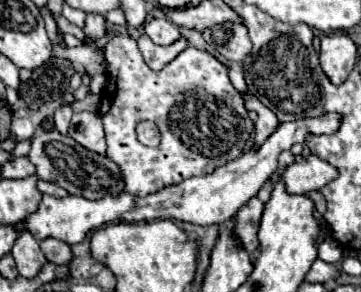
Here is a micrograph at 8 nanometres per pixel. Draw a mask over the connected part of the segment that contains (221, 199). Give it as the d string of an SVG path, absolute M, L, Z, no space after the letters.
M322 113L318 117L306 117L290 123L282 123L258 151L248 151L242 153L232 163L226 163L212 171L210 175L202 177L190 177L180 185L166 187L158 193L146 195L146 197L136 197L130 193L118 195L116 199L100 199L100 201L88 201L80 199L78 195L68 195L64 199L56 199L50 195L42 195L42 201L38 209L28 215L26 219L16 223L16 229L32 233L36 241L42 241L46 237L56 237L64 243L80 243L88 231L100 229L108 223L116 221L152 221L152 219L176 219L176 221L186 221L194 225L212 225L212 223L226 223L230 221L238 209L252 199L258 189L270 179L270 175L278 167L278 155L284 149L290 149L294 143L304 143L310 135L332 135L338 131L342 123L340 113Z

